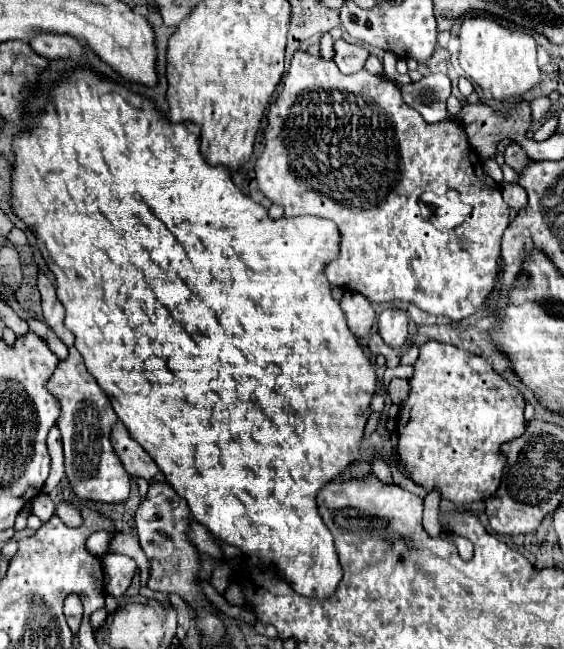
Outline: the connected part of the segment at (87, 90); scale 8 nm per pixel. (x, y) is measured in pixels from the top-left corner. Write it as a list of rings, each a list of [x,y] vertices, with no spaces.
[[[89,65],[77,66],[72,71],[64,71],[58,74],[55,79],[45,84],[40,92],[47,98],[46,107],[40,111],[40,99],[39,99],[39,112],[30,113],[32,118],[32,124],[29,129],[25,131],[19,131],[13,135],[13,141],[11,141],[11,147],[13,147],[13,153],[15,153],[15,159],[13,159],[13,173],[11,173],[11,197],[9,197],[9,203],[11,203],[11,211],[15,217],[19,217],[29,229],[31,233],[37,237],[37,247],[49,267],[49,271],[53,273],[55,277],[55,291],[57,291],[57,299],[63,303],[65,307],[65,319],[63,319],[63,325],[75,335],[75,347],[77,351],[81,353],[83,361],[85,361],[85,367],[87,371],[99,381],[101,389],[107,393],[117,417],[123,421],[123,425],[127,427],[129,435],[153,457],[153,461],[157,463],[157,467],[163,471],[163,475],[167,477],[167,483],[187,501],[189,509],[191,509],[191,515],[197,523],[205,525],[213,535],[217,535],[221,541],[241,549],[241,553],[245,553],[251,561],[255,561],[257,565],[275,565],[279,569],[279,573],[283,575],[283,579],[295,587],[295,591],[299,595],[305,595],[305,597],[319,597],[319,599],[325,599],[329,597],[339,581],[341,581],[341,565],[337,561],[337,553],[335,553],[335,547],[333,547],[333,537],[329,533],[329,529],[325,527],[319,511],[317,511],[317,505],[315,505],[315,497],[321,489],[321,485],[325,485],[327,481],[333,481],[341,471],[345,471],[347,465],[351,465],[355,459],[357,459],[357,451],[359,451],[359,441],[363,437],[363,431],[365,431],[365,423],[369,419],[369,401],[371,397],[375,395],[377,391],[377,377],[375,377],[375,369],[373,369],[373,363],[369,361],[367,353],[361,349],[359,341],[355,339],[355,335],[351,333],[351,329],[347,327],[347,321],[345,321],[345,313],[343,309],[339,307],[339,301],[335,301],[331,297],[331,285],[325,277],[325,267],[335,261],[339,257],[339,243],[341,243],[341,233],[337,229],[337,225],[329,219],[321,219],[321,217],[283,217],[283,219],[271,219],[267,215],[267,207],[263,207],[261,203],[255,203],[249,195],[245,195],[231,179],[231,171],[227,171],[227,167],[223,165],[209,165],[205,161],[205,157],[201,155],[201,127],[191,123],[191,121],[181,121],[181,123],[171,123],[167,117],[163,117],[159,111],[157,111],[157,105],[153,99],[147,99],[139,93],[133,93],[129,89],[125,89],[123,85],[119,85],[117,81],[111,81],[107,75],[103,73],[97,73]]]

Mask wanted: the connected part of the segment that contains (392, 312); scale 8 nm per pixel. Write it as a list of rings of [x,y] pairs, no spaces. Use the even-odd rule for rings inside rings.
[[[391,307],[379,315],[377,327],[379,327],[379,335],[383,337],[383,341],[389,347],[401,349],[407,341],[407,335],[409,335],[409,317],[403,309]]]

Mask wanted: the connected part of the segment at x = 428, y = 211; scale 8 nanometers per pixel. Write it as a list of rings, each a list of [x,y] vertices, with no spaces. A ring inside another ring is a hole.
[[[449,191],[443,197],[435,193],[425,193],[421,197],[423,203],[423,217],[431,221],[441,231],[451,231],[465,221],[471,213],[471,207],[459,199],[459,193]]]

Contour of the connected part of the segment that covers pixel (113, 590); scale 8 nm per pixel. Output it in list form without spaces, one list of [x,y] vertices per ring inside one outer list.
[[[111,553],[103,559],[103,569],[105,569],[105,591],[115,599],[119,599],[129,589],[137,565],[127,555]]]

